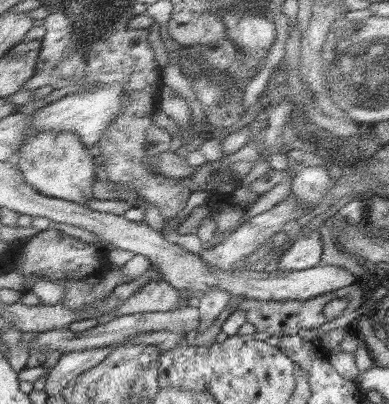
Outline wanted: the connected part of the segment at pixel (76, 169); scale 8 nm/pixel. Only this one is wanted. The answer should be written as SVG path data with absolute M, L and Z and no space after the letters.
M45 129L20 146L17 167L27 184L40 194L87 206L87 202L95 200L92 183L98 168L94 162L95 157L88 149L79 139L79 135L69 130L57 133Z

